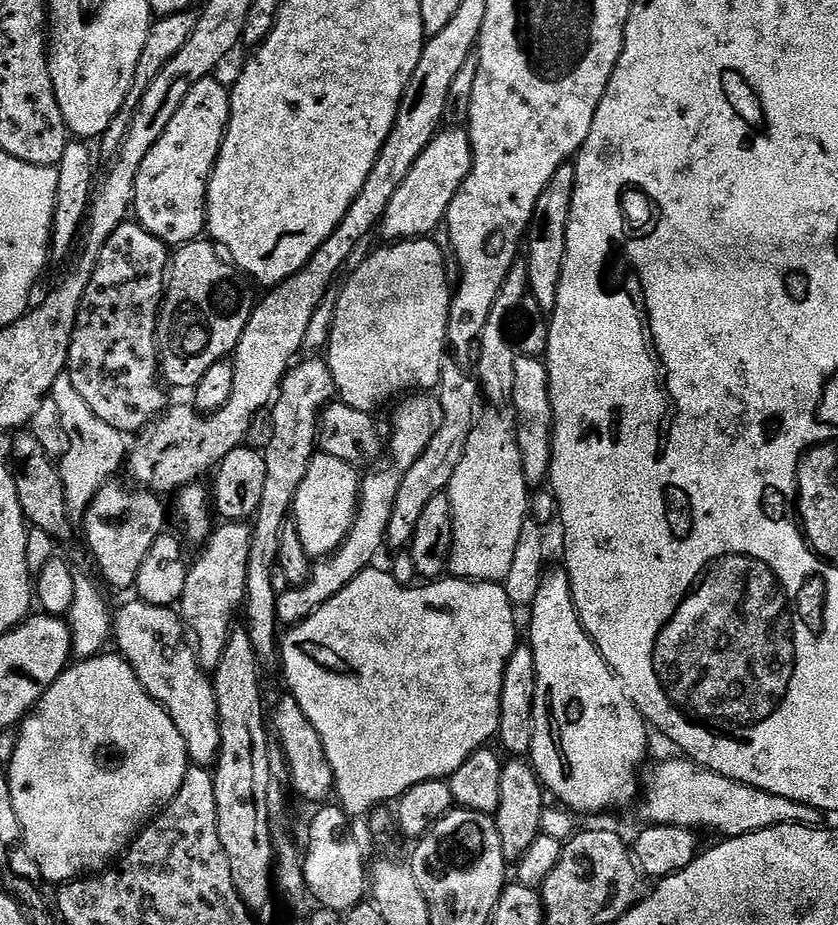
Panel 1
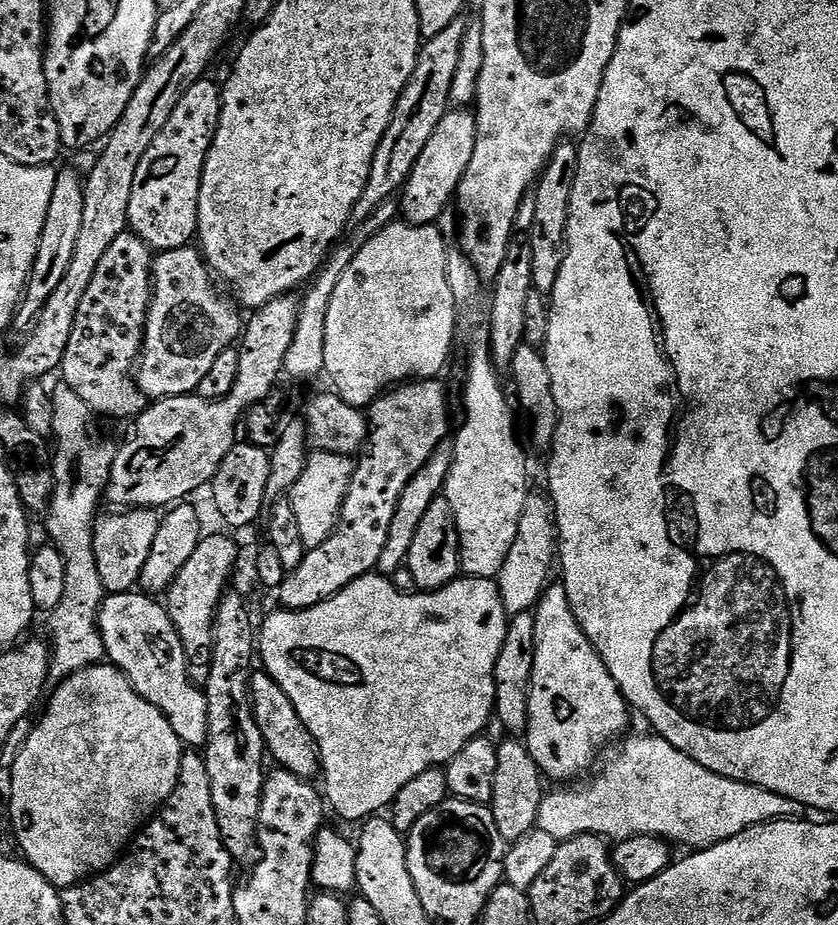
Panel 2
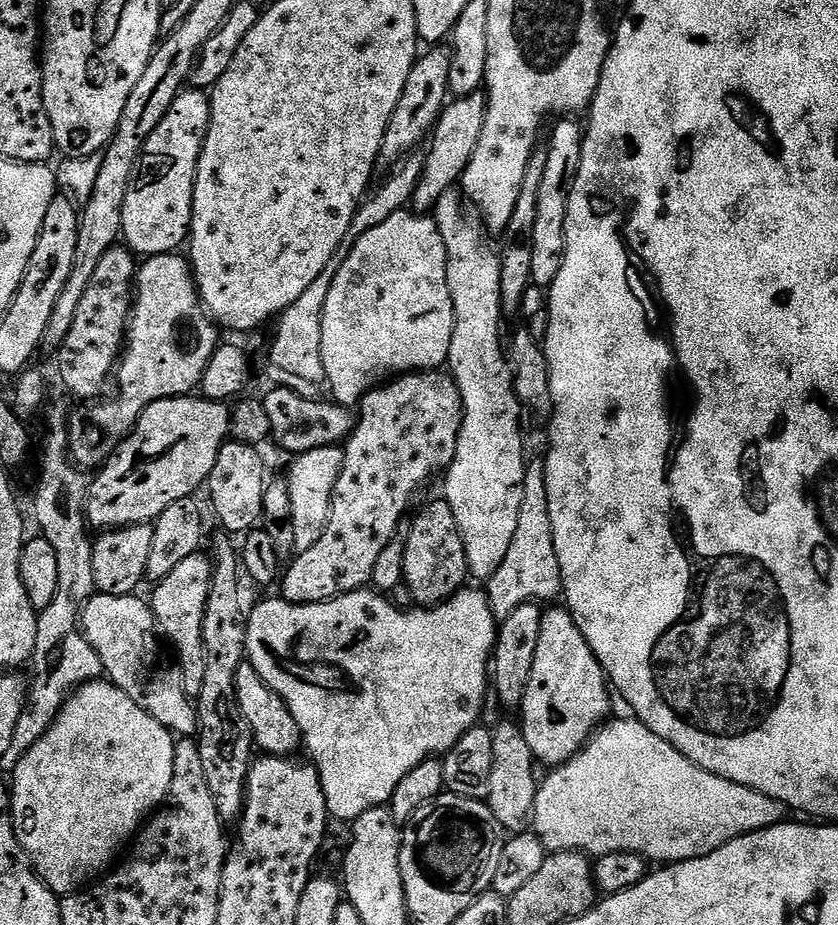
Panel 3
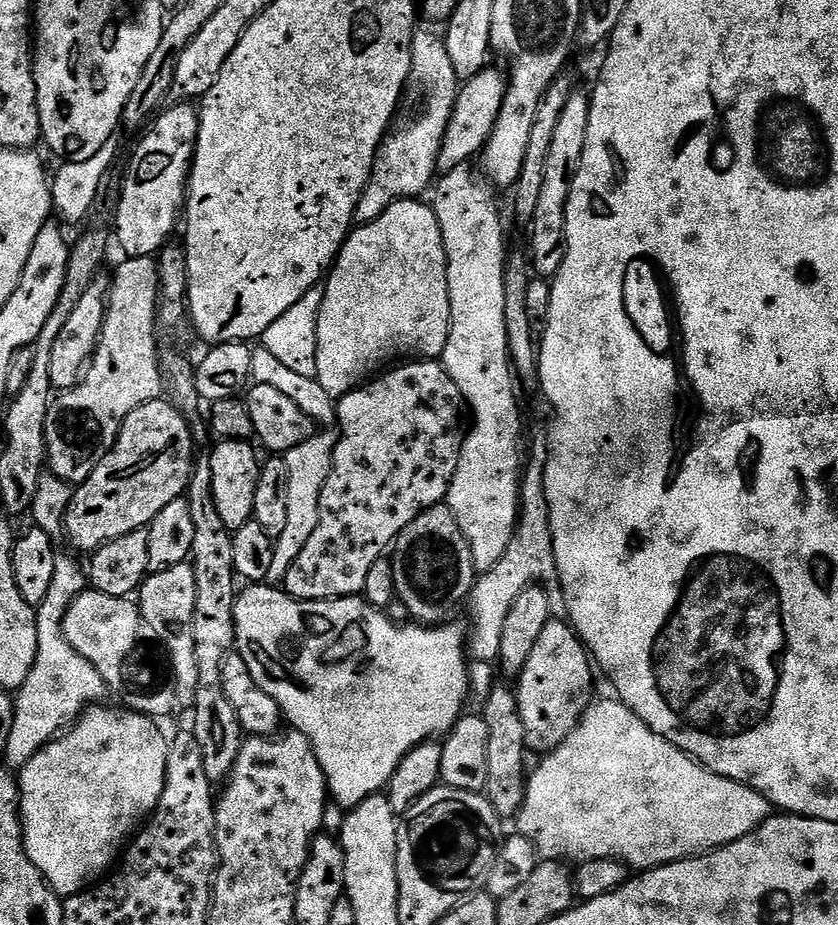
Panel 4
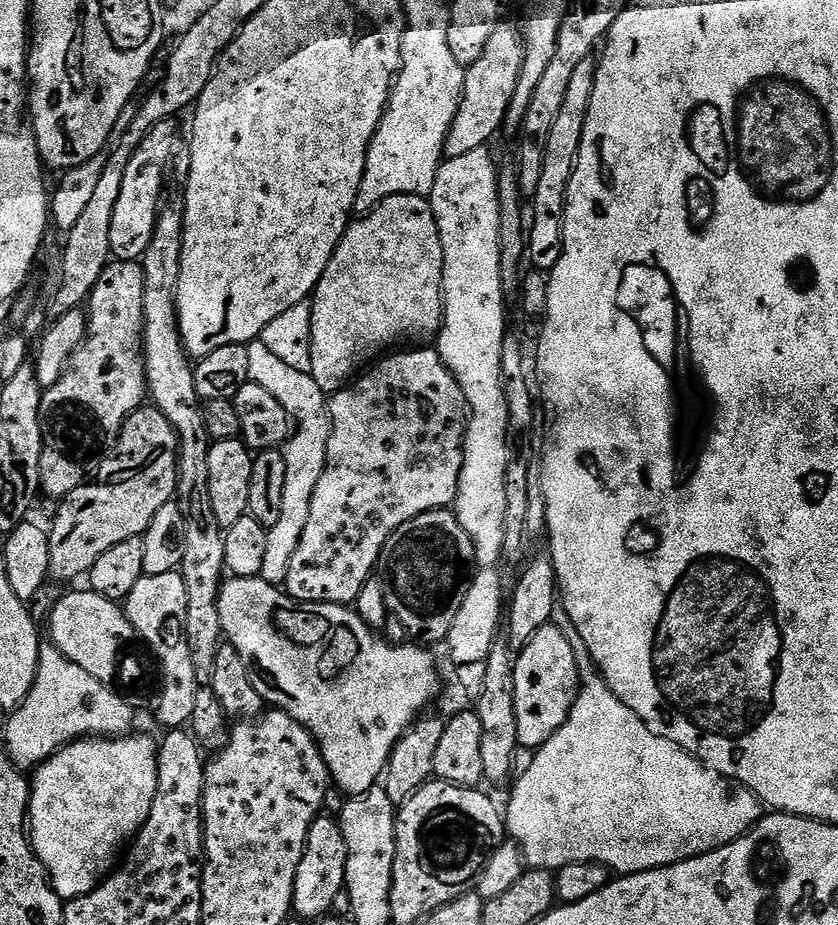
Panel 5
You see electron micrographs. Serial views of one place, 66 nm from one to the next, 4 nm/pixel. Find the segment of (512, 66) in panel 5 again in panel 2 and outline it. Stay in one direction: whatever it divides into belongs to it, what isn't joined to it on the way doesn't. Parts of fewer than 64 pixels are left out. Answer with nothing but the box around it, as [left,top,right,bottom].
[398,108,477,224]

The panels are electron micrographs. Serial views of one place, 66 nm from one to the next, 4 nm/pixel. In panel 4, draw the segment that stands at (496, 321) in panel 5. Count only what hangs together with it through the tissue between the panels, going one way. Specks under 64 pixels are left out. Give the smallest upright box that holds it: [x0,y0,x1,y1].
[431,164,522,573]

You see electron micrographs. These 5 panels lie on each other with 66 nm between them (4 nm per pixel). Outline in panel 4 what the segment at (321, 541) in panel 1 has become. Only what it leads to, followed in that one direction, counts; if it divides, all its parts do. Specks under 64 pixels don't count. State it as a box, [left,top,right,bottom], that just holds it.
[267,430,337,585]

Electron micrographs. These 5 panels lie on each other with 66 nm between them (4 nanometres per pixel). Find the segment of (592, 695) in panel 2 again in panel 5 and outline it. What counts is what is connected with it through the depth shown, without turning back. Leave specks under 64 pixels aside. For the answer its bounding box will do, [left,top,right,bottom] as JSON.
[514,623,580,750]

